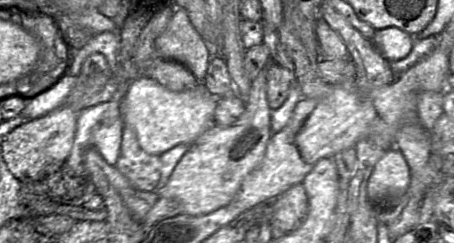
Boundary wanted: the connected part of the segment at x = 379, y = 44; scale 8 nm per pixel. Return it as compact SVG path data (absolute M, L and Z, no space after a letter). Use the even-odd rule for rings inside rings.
M396 28L377 30L372 42L379 53L389 61L398 61L412 51L416 38Z

